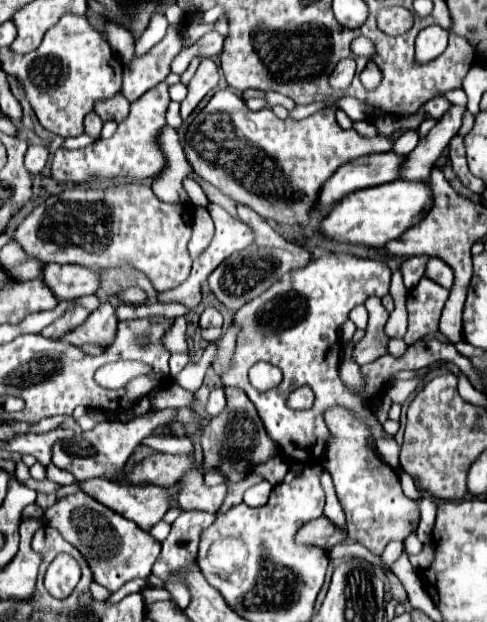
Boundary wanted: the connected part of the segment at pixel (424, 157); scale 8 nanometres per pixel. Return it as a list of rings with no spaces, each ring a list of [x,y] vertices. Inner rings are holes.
[[[452,105],[438,119],[438,123],[432,127],[432,131],[424,139],[418,141],[418,145],[412,153],[408,153],[408,171],[404,171],[402,179],[420,181],[420,179],[430,177],[432,167],[442,157],[442,153],[448,147],[450,139],[458,133],[464,113],[466,113],[466,107]]]

